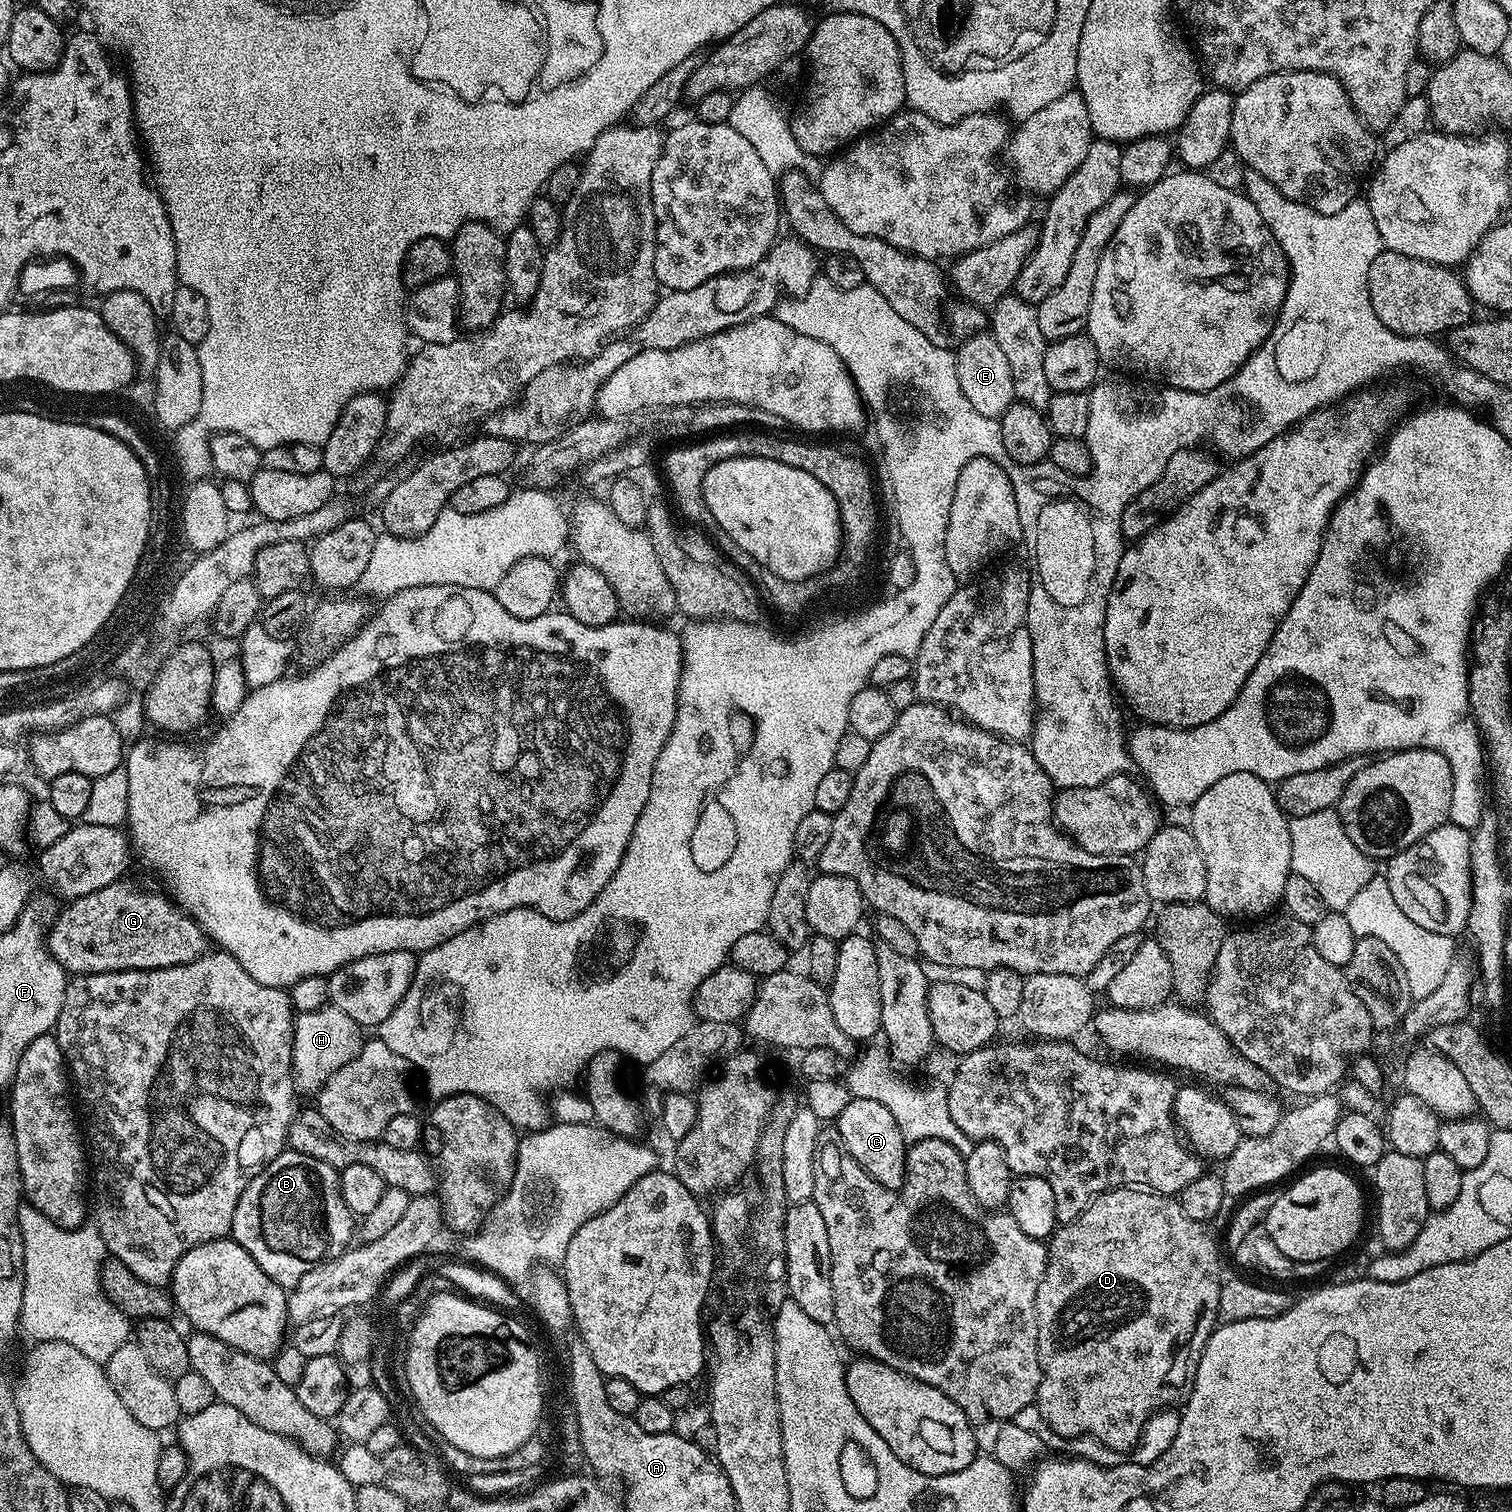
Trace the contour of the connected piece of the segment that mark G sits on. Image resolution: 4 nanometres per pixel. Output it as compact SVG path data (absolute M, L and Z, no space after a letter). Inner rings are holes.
M121 878L94 894L67 901L48 931L49 954L68 974L77 976L169 968L194 962L209 951L210 941L199 922L187 915L175 899L165 896Z

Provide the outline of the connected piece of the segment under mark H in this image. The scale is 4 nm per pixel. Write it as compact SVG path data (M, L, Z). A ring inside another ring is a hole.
M325 1006L318 1010L299 1013L292 1026L292 1078L301 1093L319 1093L321 1086L350 1058L358 1054L362 1043L362 1029L342 1010Z

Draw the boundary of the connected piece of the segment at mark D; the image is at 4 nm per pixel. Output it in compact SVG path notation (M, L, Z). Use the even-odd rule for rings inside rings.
M1114 1188L1104 1192L1101 1196L1095 1196L1086 1206L1086 1210L1074 1222L1057 1227L1047 1241L1048 1245L1048 1261L1046 1262L1046 1270L1042 1274L1042 1282L1038 1286L1038 1294L1036 1295L1036 1317L1038 1318L1038 1358L1042 1366L1042 1382L1038 1386L1038 1394L1035 1398L1035 1405L1040 1409L1042 1418L1048 1424L1048 1427L1056 1433L1057 1437L1064 1436L1093 1436L1100 1444L1105 1444L1108 1448L1113 1448L1116 1452L1127 1453L1136 1447L1140 1440L1140 1432L1144 1429L1144 1423L1149 1420L1155 1412L1171 1409L1173 1406L1183 1405L1188 1395L1192 1392L1192 1383L1196 1377L1198 1370L1198 1362L1202 1358L1202 1350L1206 1346L1206 1342L1212 1336L1213 1328L1217 1327L1218 1317L1220 1315L1220 1307L1218 1306L1218 1298L1220 1297L1220 1285L1222 1283L1222 1275L1220 1276L1220 1252L1216 1249L1216 1240L1208 1233L1210 1230L1208 1224L1202 1222L1194 1222L1194 1218L1190 1218L1182 1210L1179 1199L1165 1196L1162 1192L1154 1192L1143 1188Z

